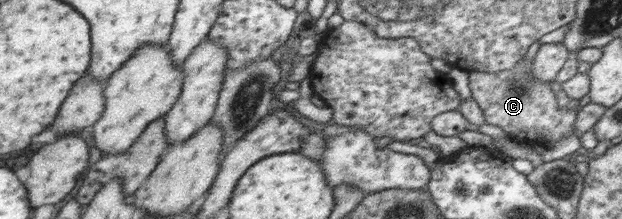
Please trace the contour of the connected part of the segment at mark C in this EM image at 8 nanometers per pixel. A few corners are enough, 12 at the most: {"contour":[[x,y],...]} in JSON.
{"contour":[[526,58],[468,72],[484,124],[522,146],[572,136],[578,113]]}

